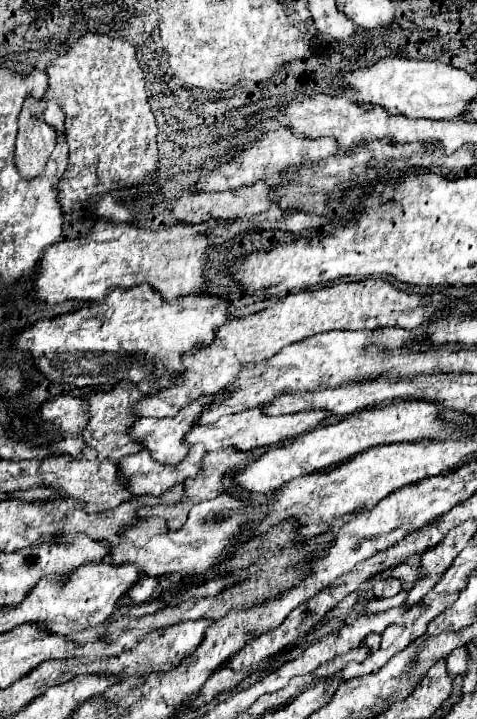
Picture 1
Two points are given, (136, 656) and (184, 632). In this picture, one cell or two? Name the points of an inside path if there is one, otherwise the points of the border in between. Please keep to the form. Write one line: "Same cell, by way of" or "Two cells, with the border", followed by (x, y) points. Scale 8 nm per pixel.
Same cell, by way of (158, 642)

